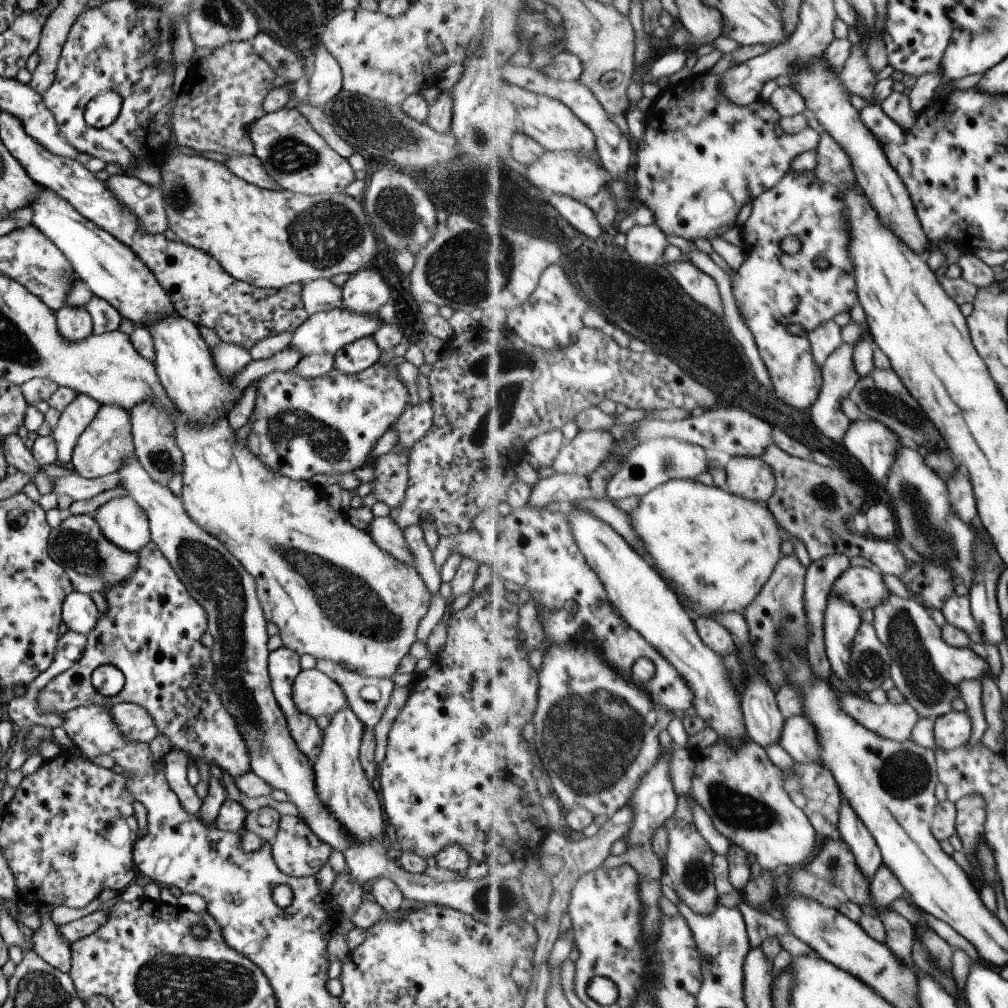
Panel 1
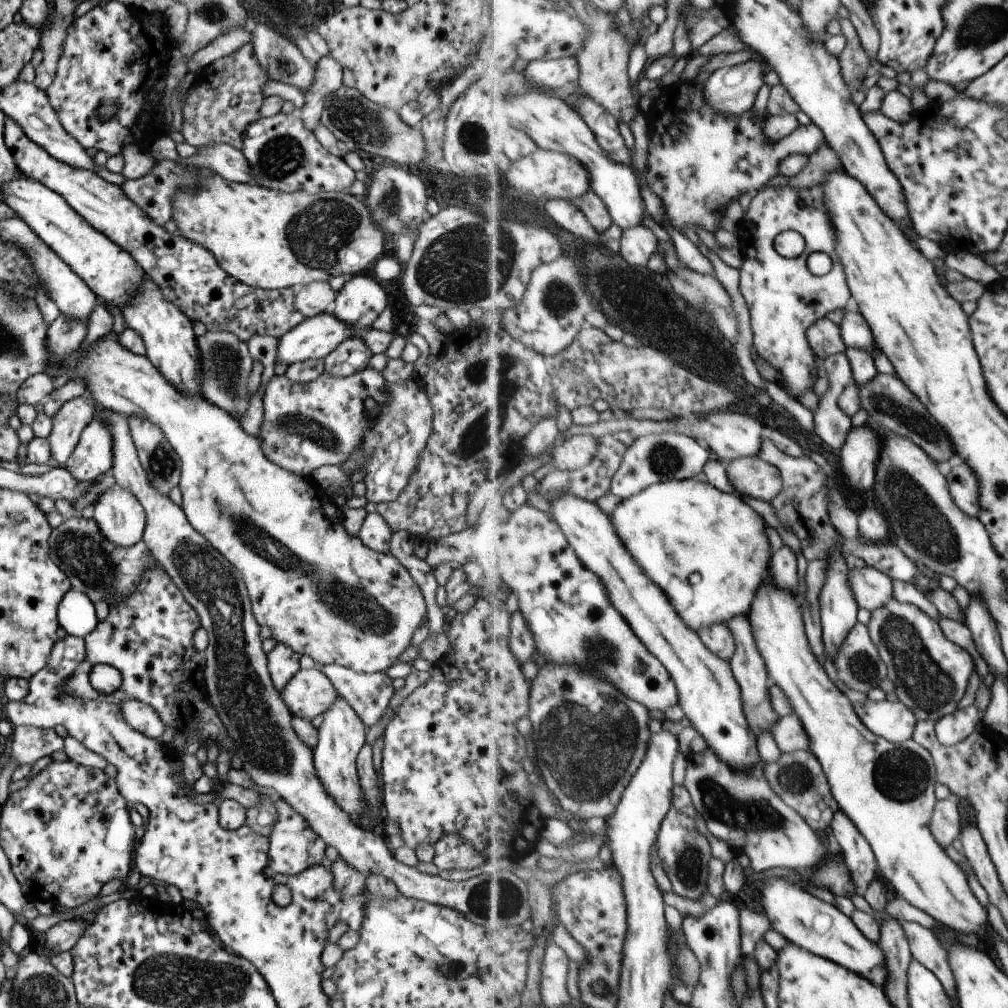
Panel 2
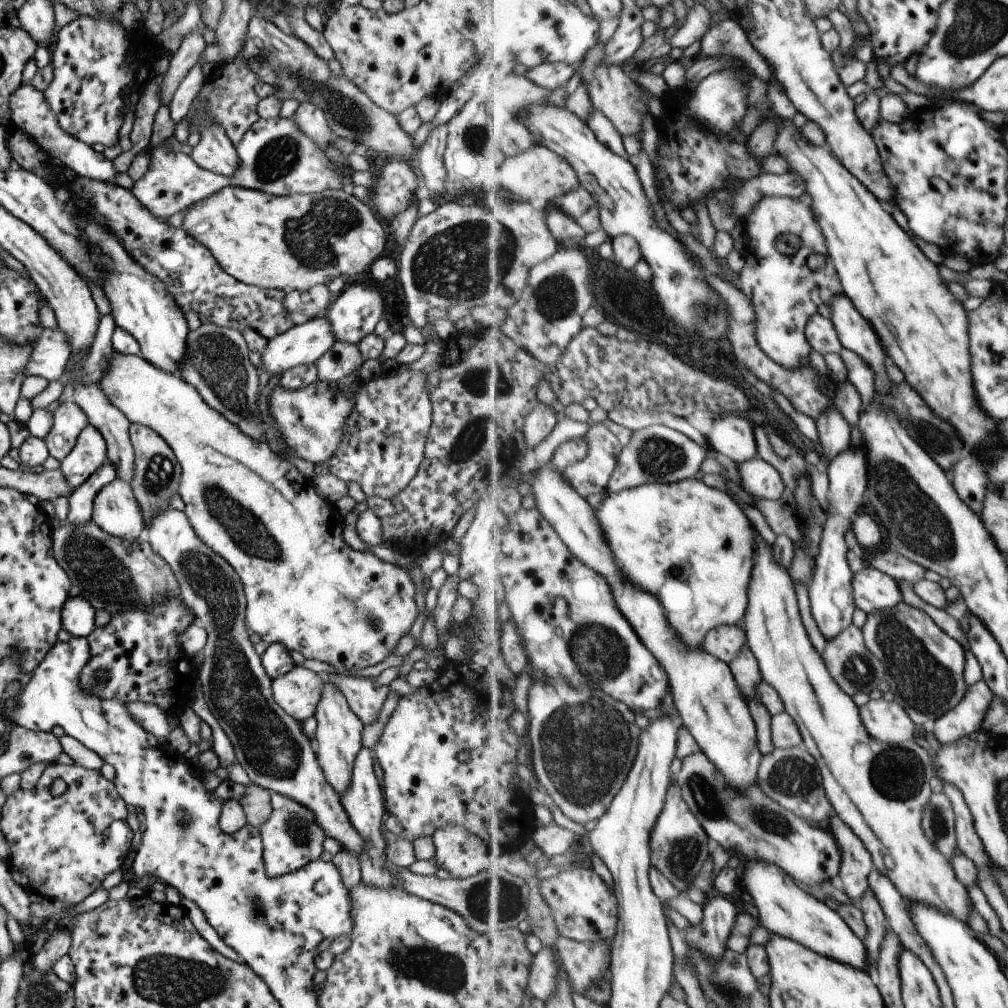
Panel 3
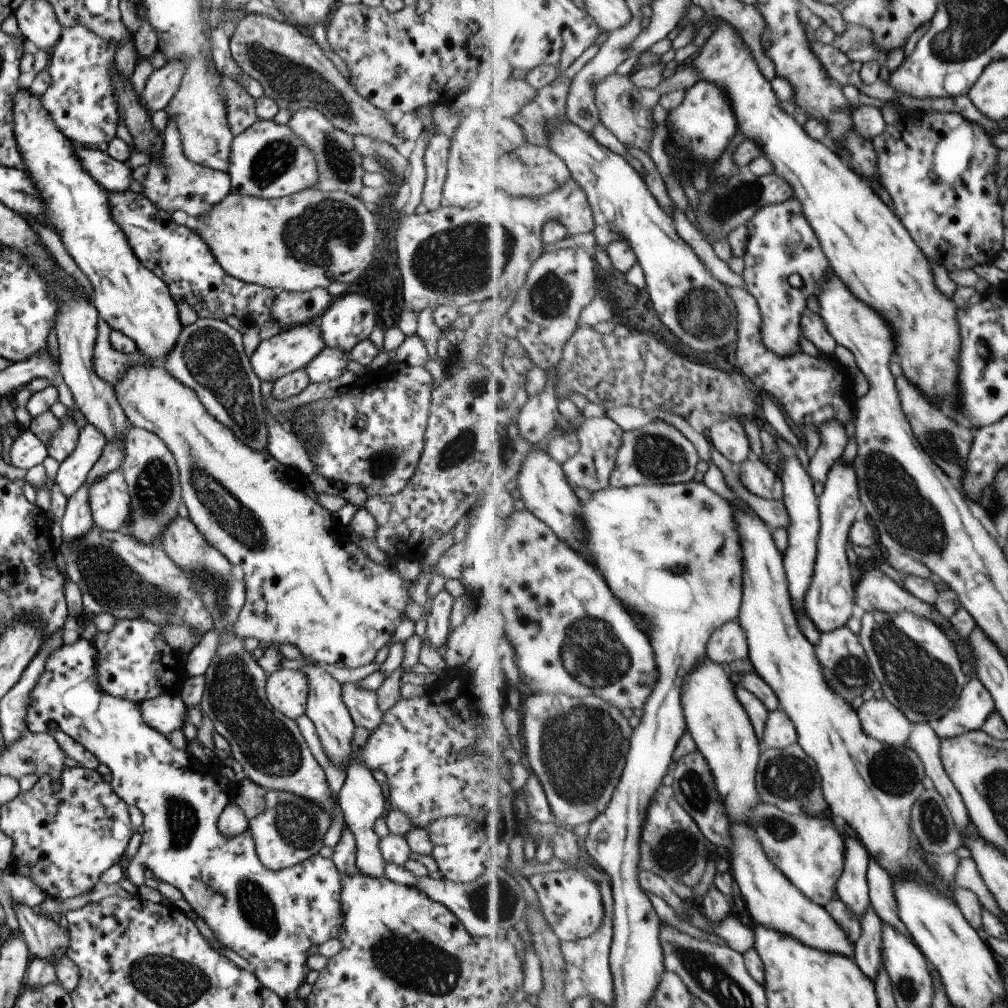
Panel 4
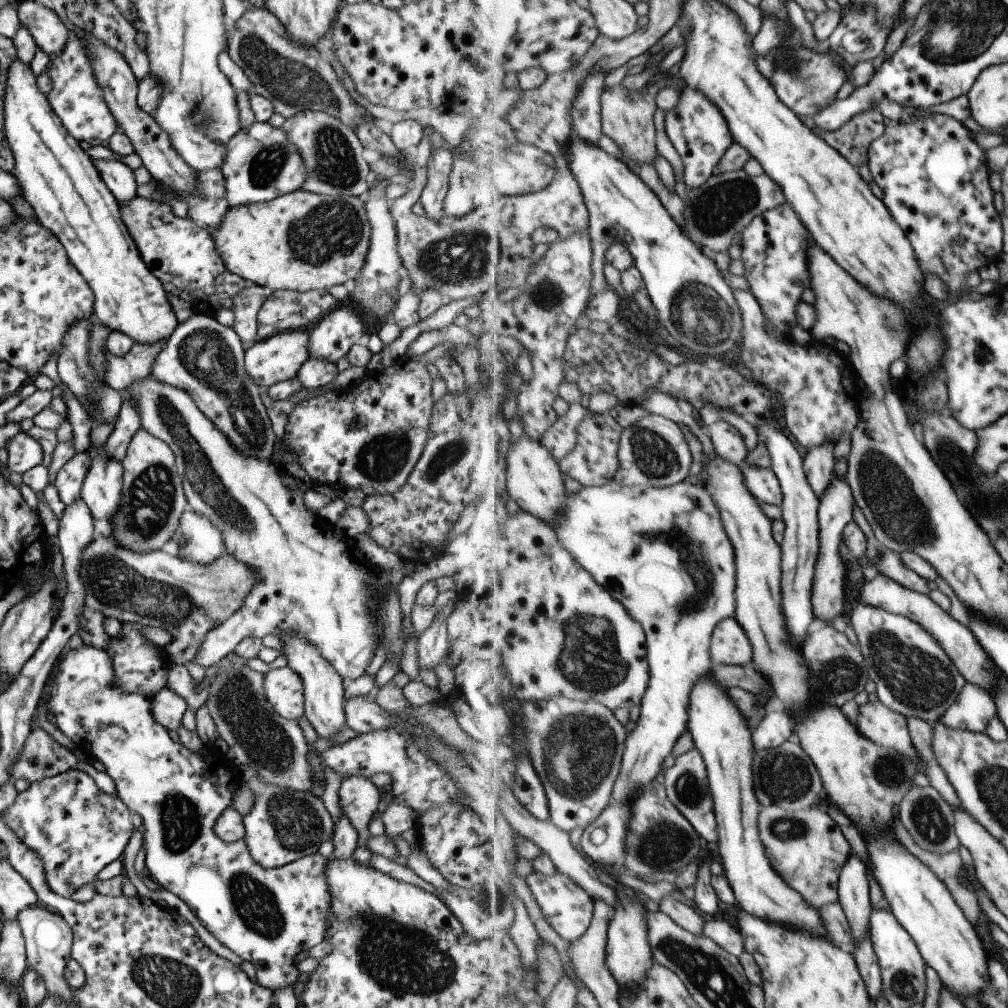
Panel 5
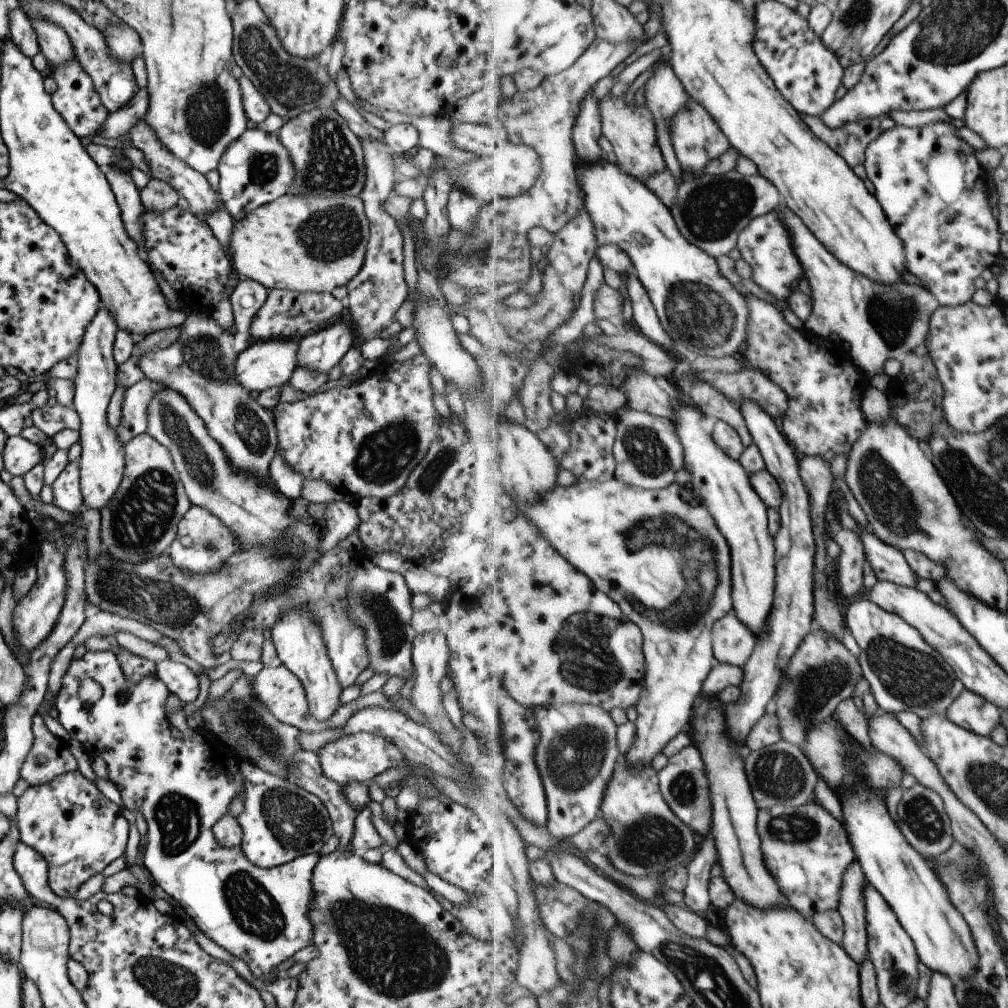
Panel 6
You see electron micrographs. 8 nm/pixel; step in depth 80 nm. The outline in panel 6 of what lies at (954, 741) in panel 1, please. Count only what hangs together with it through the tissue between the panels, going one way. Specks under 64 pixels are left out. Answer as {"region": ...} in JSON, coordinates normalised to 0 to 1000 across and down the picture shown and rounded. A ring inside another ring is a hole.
{"region":[[[957,684],[941,701],[938,710],[965,727],[981,731],[994,716],[994,705],[988,698],[967,686]]]}

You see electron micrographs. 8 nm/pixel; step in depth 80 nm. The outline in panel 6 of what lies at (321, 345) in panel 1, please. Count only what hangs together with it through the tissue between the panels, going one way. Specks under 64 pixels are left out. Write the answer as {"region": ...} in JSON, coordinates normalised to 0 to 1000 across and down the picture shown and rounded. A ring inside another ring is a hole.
{"region":[[[267,336],[250,339],[239,348],[232,361],[232,372],[240,384],[246,385],[252,391],[269,384],[279,384],[288,376],[294,364],[294,349],[297,337]]]}

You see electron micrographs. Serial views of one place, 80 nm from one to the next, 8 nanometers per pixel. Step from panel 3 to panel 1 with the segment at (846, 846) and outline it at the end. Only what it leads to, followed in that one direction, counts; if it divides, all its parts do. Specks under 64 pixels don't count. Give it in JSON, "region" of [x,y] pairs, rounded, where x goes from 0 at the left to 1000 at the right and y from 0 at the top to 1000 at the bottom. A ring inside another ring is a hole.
{"region":[[[840,792],[835,796],[833,816],[831,817],[833,829],[844,840],[853,862],[864,874],[872,861],[874,861],[874,858],[877,857],[874,840],[869,834],[865,823],[858,819],[858,815],[852,812],[852,808],[840,796]]]}

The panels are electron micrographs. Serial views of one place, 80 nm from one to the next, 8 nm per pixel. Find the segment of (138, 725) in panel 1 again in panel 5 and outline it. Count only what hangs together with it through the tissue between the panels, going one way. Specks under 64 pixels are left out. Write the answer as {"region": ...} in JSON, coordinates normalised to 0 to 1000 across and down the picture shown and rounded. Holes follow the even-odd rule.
{"region":[[[165,682],[155,687],[149,696],[152,714],[164,724],[176,724],[184,706],[185,696],[174,686]]]}

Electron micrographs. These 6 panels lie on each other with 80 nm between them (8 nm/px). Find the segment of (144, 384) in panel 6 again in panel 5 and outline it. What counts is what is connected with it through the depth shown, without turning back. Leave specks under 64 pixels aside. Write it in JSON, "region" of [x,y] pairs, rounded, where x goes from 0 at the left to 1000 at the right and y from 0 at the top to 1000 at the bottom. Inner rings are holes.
{"region":[[[122,395],[111,428],[103,438],[103,450],[108,455],[119,459],[130,434],[138,426],[140,426],[139,417],[133,406],[133,398]]]}

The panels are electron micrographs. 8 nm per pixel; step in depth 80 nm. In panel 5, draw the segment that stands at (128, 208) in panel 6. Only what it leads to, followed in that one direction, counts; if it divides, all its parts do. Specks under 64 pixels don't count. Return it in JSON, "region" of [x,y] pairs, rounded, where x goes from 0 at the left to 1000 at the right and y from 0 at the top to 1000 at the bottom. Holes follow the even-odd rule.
{"region":[[[90,158],[96,173],[101,177],[102,183],[115,196],[116,200],[123,201],[131,197],[134,192],[135,181],[133,173],[121,160],[114,158]]]}

